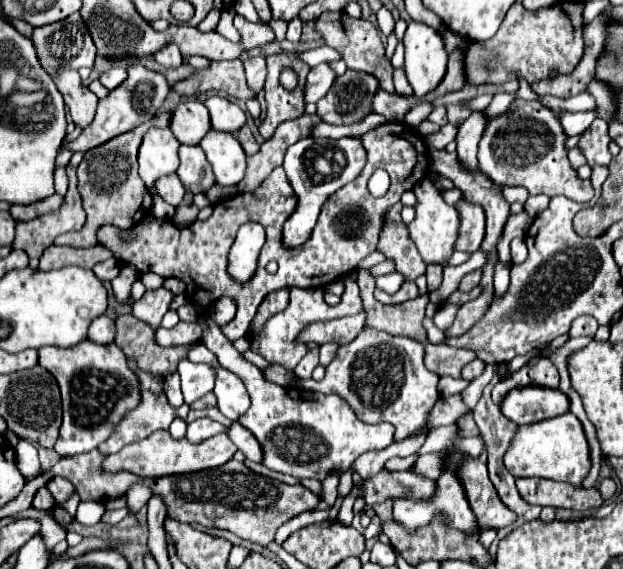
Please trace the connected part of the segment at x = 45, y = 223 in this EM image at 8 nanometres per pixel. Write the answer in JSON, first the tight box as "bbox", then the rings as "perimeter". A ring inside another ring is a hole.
{"bbox":[13,168,85,258],"perimeter":[[[75,168],[67,170],[69,174],[69,190],[59,210],[43,214],[29,222],[17,222],[15,226],[15,242],[13,248],[21,248],[29,254],[29,258],[39,258],[47,246],[59,234],[81,230],[85,222],[85,210],[81,206],[81,196],[77,192],[77,176]]]}

